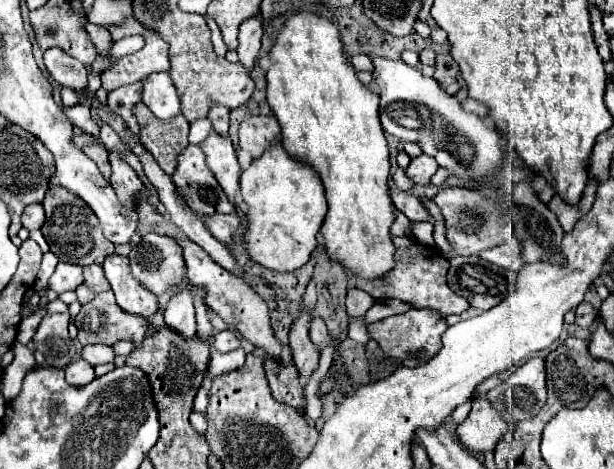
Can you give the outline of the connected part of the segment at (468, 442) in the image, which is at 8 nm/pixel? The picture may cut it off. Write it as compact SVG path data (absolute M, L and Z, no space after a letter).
M478 397L472 403L468 419L458 425L456 435L460 445L470 453L486 453L496 447L496 441L506 433L506 429L508 425L502 413L492 409L484 397Z

